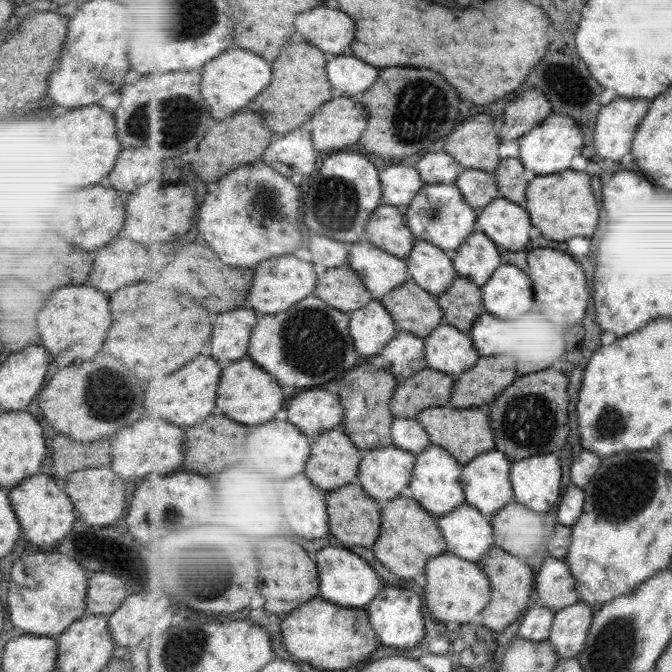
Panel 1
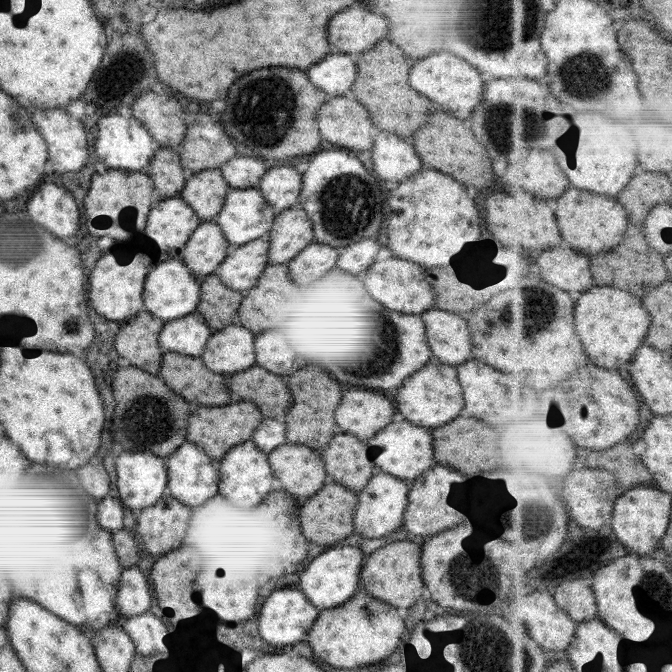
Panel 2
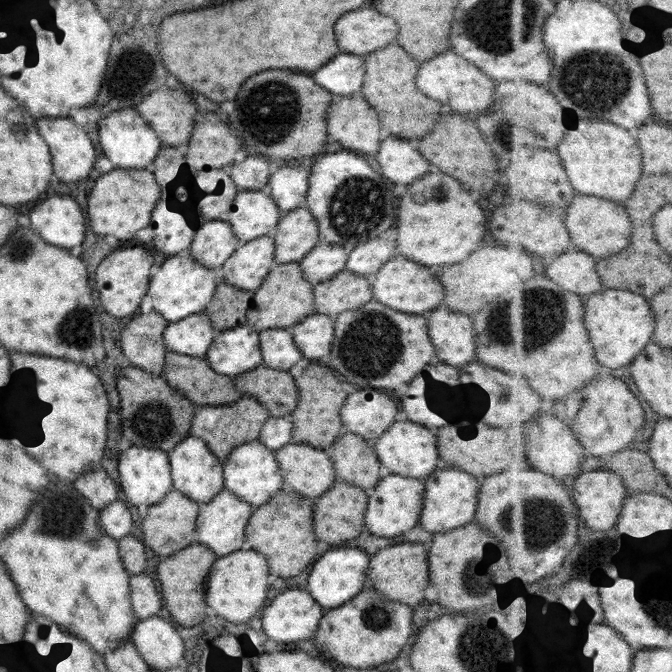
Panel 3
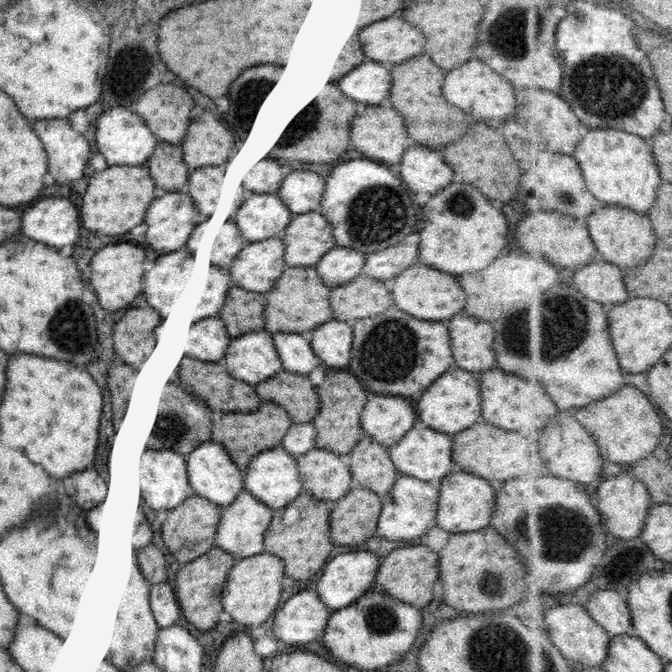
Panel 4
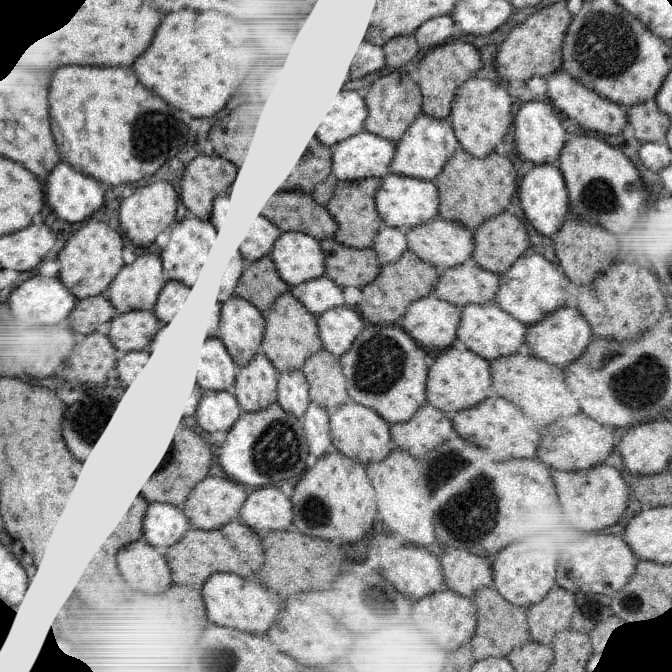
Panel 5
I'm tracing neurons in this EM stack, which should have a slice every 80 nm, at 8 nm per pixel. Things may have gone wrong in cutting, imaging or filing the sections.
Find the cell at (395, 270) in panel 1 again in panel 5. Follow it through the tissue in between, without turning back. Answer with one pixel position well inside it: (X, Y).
(291, 391)

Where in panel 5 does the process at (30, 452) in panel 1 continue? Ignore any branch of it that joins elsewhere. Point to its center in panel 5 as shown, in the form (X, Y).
(661, 535)

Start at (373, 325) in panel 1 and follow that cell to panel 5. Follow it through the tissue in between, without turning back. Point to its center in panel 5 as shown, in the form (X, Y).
(339, 327)

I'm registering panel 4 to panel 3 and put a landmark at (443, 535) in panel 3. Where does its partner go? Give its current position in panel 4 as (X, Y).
(452, 538)

